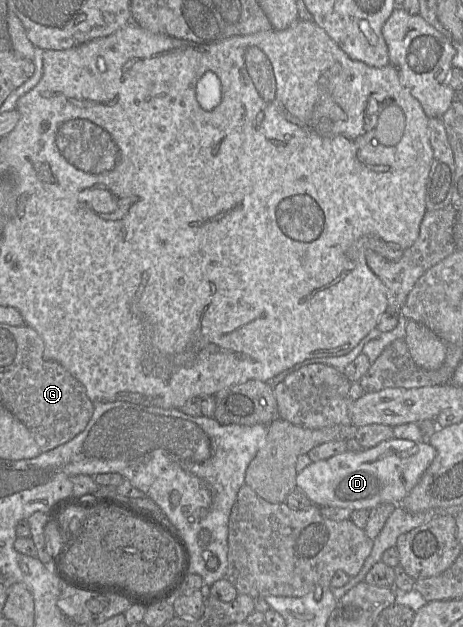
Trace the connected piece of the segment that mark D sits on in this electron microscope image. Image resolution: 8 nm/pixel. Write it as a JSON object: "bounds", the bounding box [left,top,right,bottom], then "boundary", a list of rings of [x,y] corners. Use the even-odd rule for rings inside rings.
{"bounds":[296,438,436,510],"boundary":[[[393,438],[362,452],[344,452],[331,458],[311,463],[296,479],[297,488],[302,490],[313,504],[319,507],[340,507],[370,510],[381,503],[400,503],[416,486],[423,473],[436,457],[436,449],[428,442],[414,442]]]}

